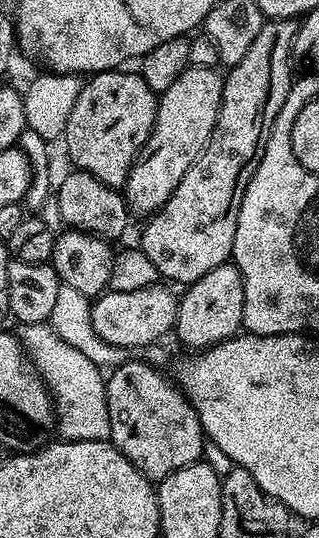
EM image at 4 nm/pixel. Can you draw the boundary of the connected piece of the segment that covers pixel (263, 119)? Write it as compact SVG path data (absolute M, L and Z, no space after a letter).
M292 18L263 21L260 36L252 40L244 60L225 71L216 128L202 155L184 172L184 180L176 184L165 204L145 219L140 249L167 283L195 282L212 268L231 261L244 192L264 156L272 124L292 85L290 66L297 31L298 22Z

